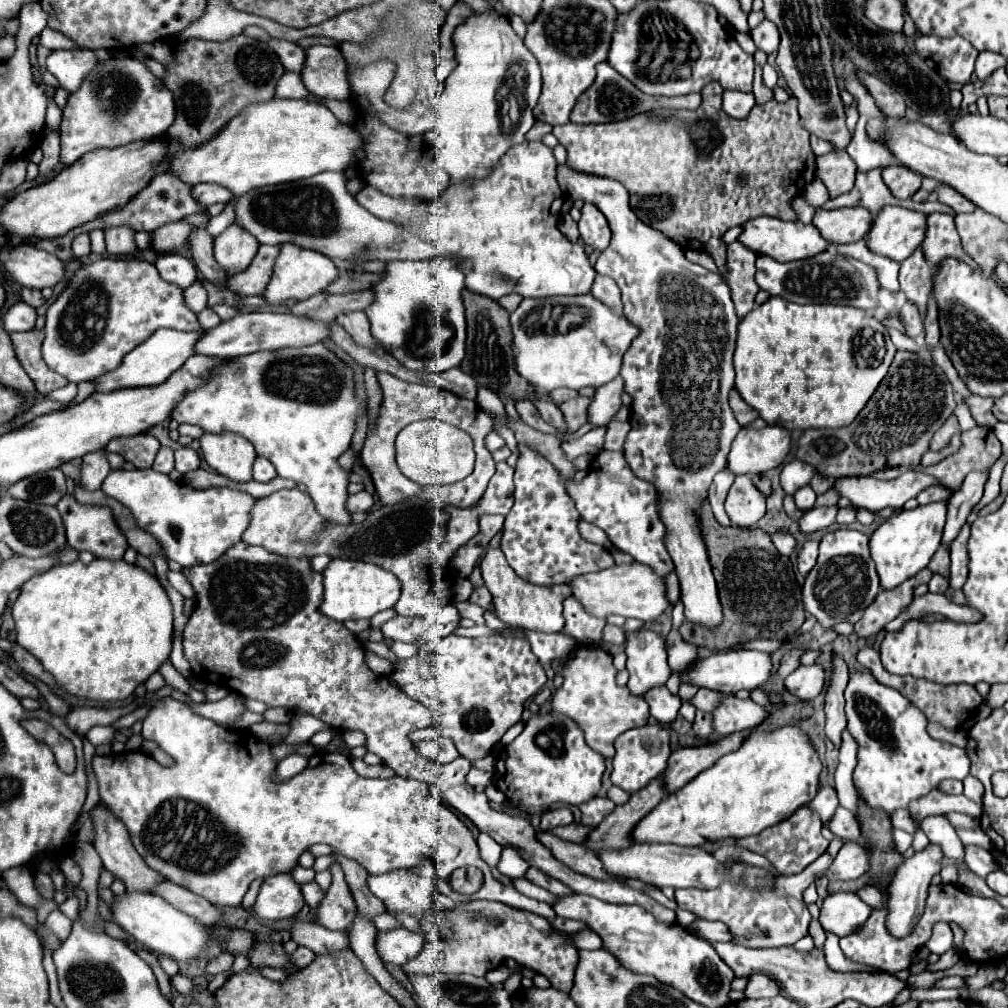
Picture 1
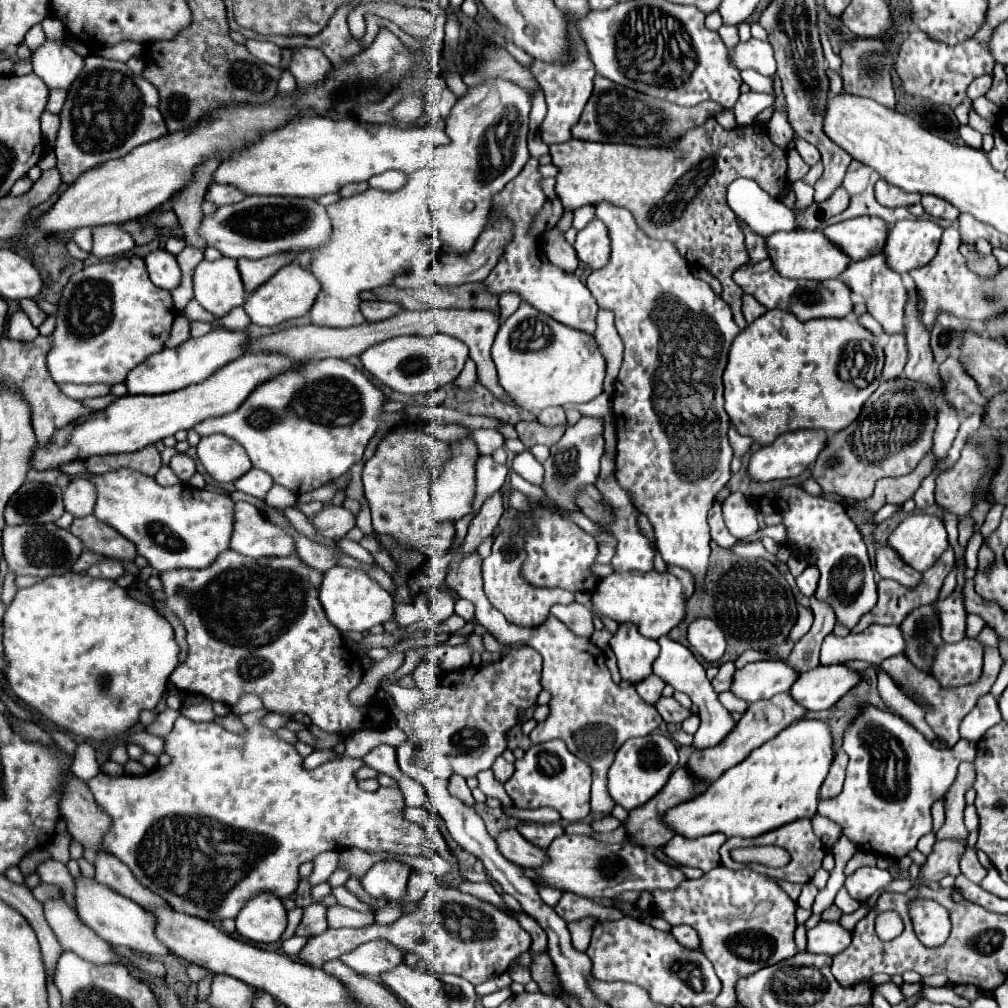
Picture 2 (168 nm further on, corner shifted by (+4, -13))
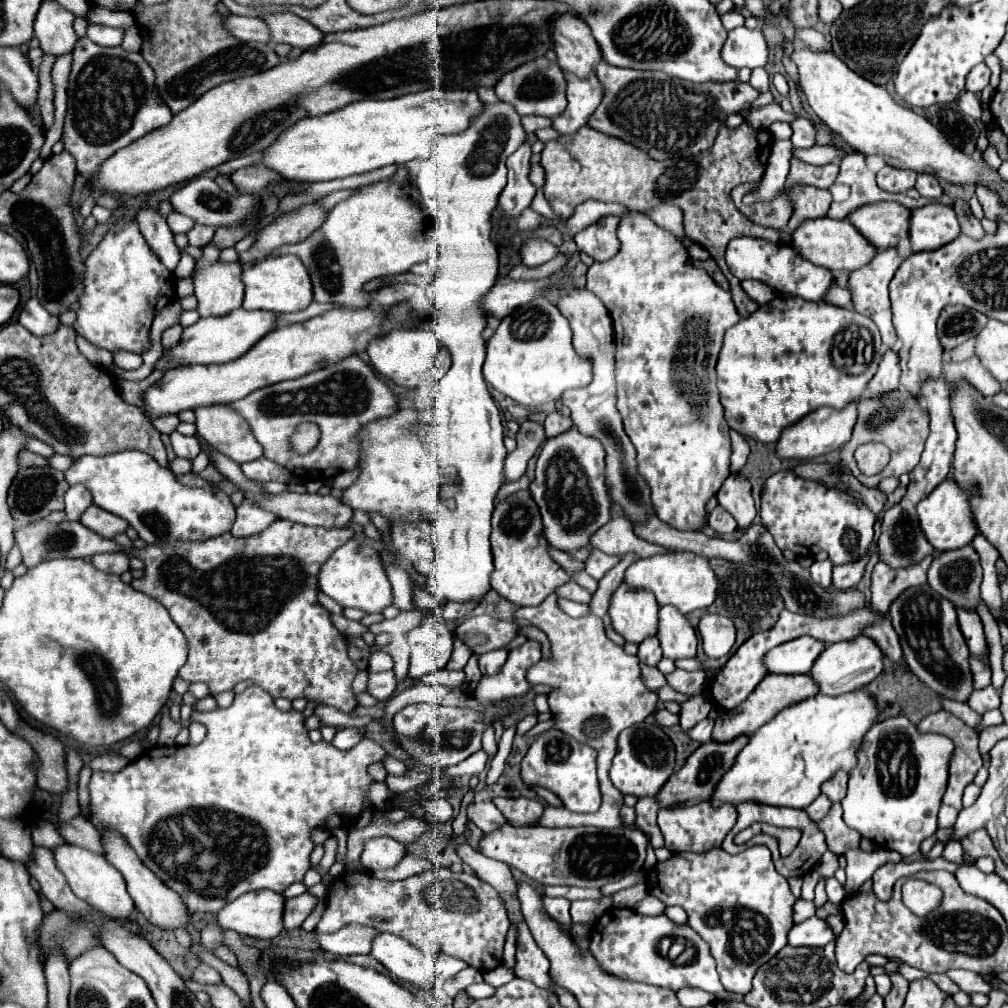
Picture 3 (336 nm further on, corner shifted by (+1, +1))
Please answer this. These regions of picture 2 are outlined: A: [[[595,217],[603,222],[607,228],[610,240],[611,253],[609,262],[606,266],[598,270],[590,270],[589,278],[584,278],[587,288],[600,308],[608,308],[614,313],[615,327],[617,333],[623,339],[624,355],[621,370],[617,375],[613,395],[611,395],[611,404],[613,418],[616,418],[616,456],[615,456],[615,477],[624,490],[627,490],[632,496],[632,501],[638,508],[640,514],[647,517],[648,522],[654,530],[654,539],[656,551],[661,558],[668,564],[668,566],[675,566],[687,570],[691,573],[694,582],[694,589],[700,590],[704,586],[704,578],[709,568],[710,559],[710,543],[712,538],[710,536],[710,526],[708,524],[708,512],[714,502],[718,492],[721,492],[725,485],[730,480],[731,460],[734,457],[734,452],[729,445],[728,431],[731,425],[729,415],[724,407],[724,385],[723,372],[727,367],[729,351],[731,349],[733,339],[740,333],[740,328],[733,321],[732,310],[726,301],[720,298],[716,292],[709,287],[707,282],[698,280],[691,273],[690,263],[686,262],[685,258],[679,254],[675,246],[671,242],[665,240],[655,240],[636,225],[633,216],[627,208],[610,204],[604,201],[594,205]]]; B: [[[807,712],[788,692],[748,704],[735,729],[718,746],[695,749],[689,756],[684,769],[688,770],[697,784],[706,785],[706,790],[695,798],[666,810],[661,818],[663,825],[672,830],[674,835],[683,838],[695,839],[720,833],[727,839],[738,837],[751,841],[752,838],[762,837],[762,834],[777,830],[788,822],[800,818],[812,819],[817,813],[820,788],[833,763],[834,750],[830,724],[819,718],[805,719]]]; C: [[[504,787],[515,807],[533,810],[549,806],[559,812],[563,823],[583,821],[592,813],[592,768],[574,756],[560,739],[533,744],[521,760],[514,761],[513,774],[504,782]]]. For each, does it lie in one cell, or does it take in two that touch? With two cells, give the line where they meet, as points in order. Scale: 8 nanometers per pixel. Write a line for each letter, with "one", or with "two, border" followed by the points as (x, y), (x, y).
A: one
B: two, border (803, 718), (793, 721), (773, 737), (755, 747), (740, 762), (729, 767), (707, 786)
C: one

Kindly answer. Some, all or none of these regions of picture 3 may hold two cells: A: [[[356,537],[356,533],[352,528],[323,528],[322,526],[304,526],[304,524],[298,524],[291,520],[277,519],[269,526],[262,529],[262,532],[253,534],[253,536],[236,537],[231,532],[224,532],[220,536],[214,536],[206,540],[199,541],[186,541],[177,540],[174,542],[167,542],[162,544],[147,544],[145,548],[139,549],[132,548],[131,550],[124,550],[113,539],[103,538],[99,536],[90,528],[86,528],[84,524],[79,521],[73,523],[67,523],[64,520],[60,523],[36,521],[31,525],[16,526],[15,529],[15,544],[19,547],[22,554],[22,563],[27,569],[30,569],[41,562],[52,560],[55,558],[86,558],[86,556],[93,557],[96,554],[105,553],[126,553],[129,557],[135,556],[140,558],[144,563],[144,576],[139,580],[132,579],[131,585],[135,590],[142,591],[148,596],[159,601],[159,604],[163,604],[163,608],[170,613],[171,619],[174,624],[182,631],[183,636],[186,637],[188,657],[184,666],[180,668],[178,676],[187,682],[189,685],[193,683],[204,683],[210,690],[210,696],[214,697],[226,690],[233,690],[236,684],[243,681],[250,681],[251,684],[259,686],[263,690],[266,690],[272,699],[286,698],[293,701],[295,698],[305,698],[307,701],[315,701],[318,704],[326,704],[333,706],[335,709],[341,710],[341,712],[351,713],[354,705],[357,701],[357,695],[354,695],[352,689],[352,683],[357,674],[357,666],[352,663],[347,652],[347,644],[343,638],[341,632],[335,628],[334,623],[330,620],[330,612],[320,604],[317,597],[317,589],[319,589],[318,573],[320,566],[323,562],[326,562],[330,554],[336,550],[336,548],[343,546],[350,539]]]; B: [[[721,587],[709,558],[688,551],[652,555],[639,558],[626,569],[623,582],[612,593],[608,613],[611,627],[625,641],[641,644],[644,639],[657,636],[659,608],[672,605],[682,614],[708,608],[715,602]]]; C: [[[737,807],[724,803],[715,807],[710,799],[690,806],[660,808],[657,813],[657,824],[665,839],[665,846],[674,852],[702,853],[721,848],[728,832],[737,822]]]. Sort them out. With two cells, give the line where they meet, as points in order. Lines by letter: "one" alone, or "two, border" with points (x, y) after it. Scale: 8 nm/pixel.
A: one
B: two, border (623, 581), (632, 587), (643, 587), (651, 591), (660, 607)
C: one

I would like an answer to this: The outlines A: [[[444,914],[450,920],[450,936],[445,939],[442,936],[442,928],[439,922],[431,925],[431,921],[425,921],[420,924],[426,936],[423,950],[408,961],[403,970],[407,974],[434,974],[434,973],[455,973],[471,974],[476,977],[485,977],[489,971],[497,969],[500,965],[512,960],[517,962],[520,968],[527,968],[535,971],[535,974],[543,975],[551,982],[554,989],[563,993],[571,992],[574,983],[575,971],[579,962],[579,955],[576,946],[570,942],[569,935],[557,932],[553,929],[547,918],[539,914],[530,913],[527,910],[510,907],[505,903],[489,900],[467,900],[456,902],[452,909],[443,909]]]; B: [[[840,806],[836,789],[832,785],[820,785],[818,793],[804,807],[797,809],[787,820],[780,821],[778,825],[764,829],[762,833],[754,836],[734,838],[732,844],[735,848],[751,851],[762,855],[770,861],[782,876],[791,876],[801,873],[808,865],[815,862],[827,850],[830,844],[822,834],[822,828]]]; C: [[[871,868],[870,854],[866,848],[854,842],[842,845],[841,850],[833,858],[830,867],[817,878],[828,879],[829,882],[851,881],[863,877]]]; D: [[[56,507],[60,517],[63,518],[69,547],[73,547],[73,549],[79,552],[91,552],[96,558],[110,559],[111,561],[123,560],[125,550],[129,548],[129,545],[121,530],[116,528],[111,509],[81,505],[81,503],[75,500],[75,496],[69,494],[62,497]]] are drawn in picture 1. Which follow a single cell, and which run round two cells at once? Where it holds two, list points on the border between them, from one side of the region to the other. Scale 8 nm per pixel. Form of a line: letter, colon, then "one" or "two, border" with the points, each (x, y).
A: one
B: two, border (806, 806), (809, 806), (825, 824)
C: one
D: one

